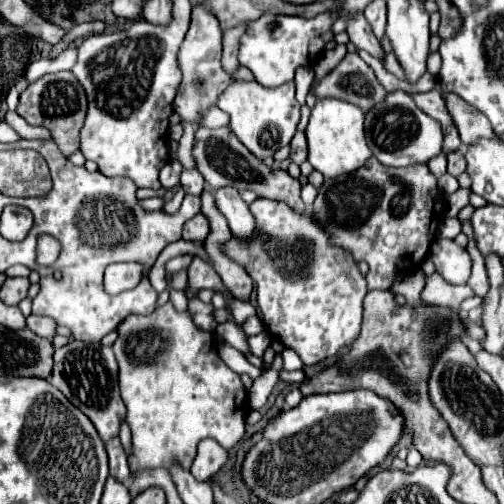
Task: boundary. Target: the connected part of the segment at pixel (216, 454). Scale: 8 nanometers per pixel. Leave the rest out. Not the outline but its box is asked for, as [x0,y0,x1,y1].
[190,439,228,481]

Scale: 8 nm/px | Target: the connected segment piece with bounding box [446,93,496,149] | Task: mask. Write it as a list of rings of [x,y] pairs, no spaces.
[[[448,93],[446,107],[458,127],[458,133],[462,139],[462,149],[474,145],[478,139],[496,139],[490,121],[482,113],[478,113],[478,109],[474,109],[466,101],[462,101],[458,95]]]

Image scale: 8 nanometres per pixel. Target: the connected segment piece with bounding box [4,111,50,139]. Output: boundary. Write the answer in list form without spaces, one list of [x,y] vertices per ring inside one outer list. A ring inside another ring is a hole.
[[[6,111],[6,115],[4,115],[4,121],[6,123],[10,123],[14,129],[16,129],[16,133],[20,135],[20,137],[24,137],[24,139],[50,139],[50,133],[48,133],[48,129],[44,129],[44,127],[32,127],[32,125],[28,125],[16,111]]]

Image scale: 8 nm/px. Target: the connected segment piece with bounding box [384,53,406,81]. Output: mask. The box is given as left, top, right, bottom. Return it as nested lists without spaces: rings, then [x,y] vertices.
[[[390,53],[386,59],[384,59],[384,67],[392,73],[392,75],[396,75],[398,79],[402,79],[402,81],[406,81],[406,73],[404,73],[404,69],[402,69],[402,65],[398,63],[398,59]]]

